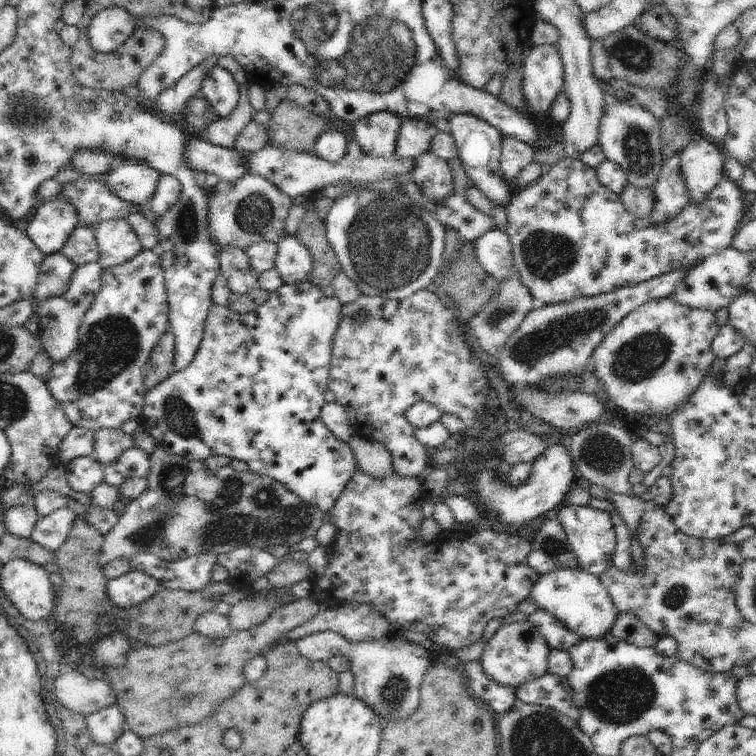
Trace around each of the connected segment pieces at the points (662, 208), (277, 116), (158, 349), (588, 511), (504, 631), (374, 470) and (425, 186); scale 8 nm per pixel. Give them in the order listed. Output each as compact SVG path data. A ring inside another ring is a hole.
M681 151L665 160L659 179L653 186L654 206L647 220L650 227L666 225L690 202L689 192L680 168Z
M284 99L271 113L268 144L300 153L310 152L314 143L325 133L322 115L304 110L294 101Z
M166 330L153 346L147 364L144 366L146 394L172 374L174 347L174 333L171 330Z
M568 504L568 506L561 508L557 520L564 527L571 549L576 553L580 569L598 576L613 565L617 538L611 514L608 511L592 509L589 504L584 507Z
M514 622L503 624L484 645L479 663L486 675L502 686L518 688L520 685L540 678L548 668L548 655L551 648L546 639L530 624Z
M356 434L346 443L353 450L357 460L357 470L362 474L383 479L394 472L390 451L383 444L360 438Z
M434 153L421 154L415 160L411 175L429 201L439 201L454 193L451 166Z

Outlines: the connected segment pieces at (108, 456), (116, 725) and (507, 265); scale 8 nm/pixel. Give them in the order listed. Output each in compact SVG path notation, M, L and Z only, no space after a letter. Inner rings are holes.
M105 429L95 431L92 458L104 465L112 465L115 460L130 447L134 447L132 437L122 429Z
M116 703L85 716L85 721L92 740L107 747L112 747L126 731L123 710Z
M498 227L476 239L473 248L482 268L499 281L506 280L515 272L512 243L507 233Z

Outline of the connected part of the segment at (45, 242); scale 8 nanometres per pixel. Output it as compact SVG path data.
M55 197L36 209L25 231L38 250L44 256L50 256L64 248L78 221L74 206Z

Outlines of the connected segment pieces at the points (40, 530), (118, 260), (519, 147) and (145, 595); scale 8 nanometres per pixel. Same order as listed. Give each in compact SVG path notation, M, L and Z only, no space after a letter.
M70 507L59 508L36 521L30 539L51 551L57 551L68 538L77 518L78 515Z
M112 219L102 221L96 227L97 261L103 269L124 264L142 252L142 243L128 221Z
M513 136L503 137L499 165L503 179L516 188L517 176L533 161L535 148L529 143L522 142Z
M128 571L108 581L107 597L120 608L127 609L143 603L160 590L159 582L144 571Z

